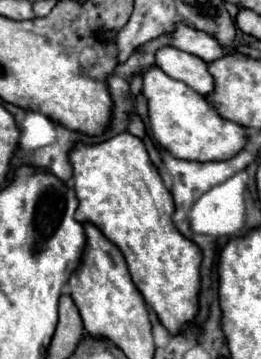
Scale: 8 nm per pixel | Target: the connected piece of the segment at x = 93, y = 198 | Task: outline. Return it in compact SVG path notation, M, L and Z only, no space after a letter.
M120 133L110 141L98 145L76 145L70 151L70 161L74 167L74 189L80 201L76 209L76 221L96 225L124 255L132 281L142 293L144 301L154 309L160 323L170 335L182 333L182 327L196 319L198 315L198 293L200 293L200 249L186 239L174 225L174 201L170 191L162 185L158 169L152 165L144 143L130 135Z

